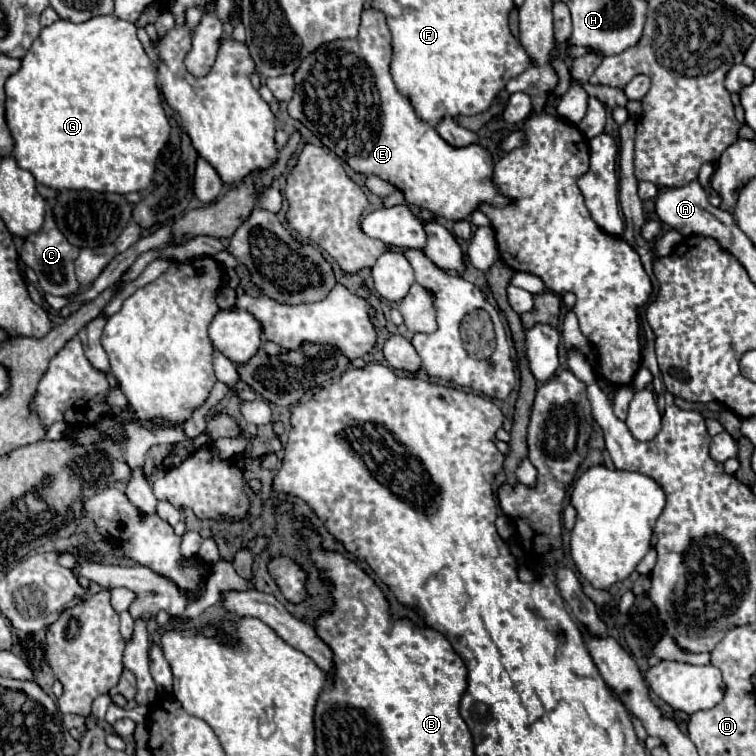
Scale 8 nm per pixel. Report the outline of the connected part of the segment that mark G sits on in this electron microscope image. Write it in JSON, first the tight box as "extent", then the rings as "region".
{"extent":[5,15,169,193],"region":[[[99,15],[99,17],[91,17],[85,23],[73,23],[67,19],[59,19],[53,25],[45,27],[41,31],[41,35],[33,41],[31,49],[25,53],[25,57],[21,59],[21,69],[11,75],[5,83],[5,121],[7,127],[11,131],[11,137],[15,141],[13,147],[13,157],[17,161],[17,165],[21,169],[27,169],[33,173],[33,177],[51,187],[51,189],[89,189],[89,191],[107,191],[107,193],[131,193],[131,191],[141,191],[145,189],[155,173],[155,161],[159,157],[159,151],[163,149],[163,145],[169,139],[169,121],[167,115],[163,111],[161,99],[159,99],[159,91],[157,91],[157,75],[155,69],[137,37],[137,27],[129,21],[121,21],[113,15]]]}

